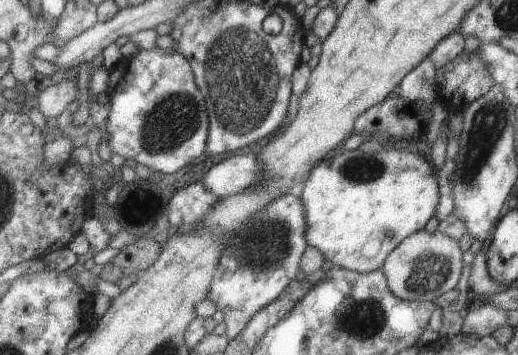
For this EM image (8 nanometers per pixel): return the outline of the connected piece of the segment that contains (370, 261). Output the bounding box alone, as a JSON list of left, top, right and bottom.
[298,148,438,272]

